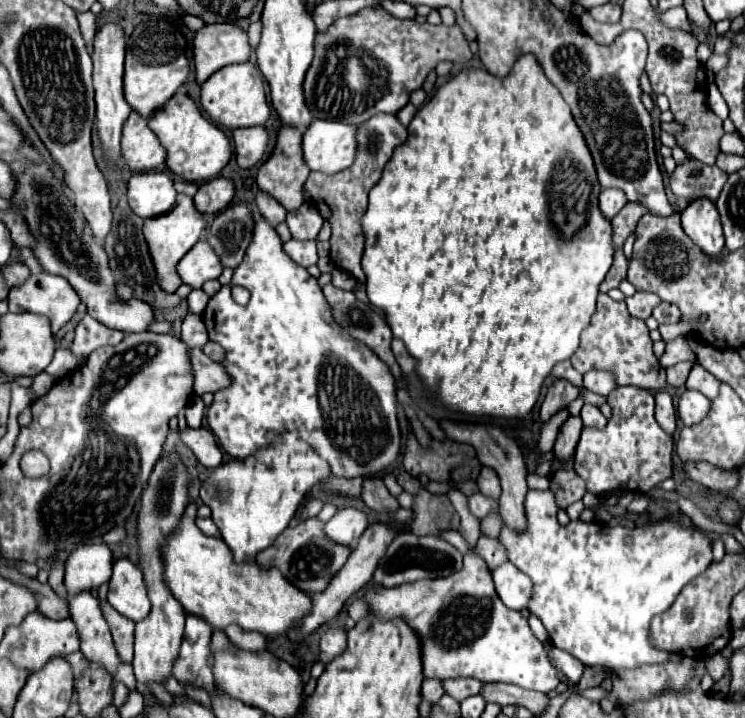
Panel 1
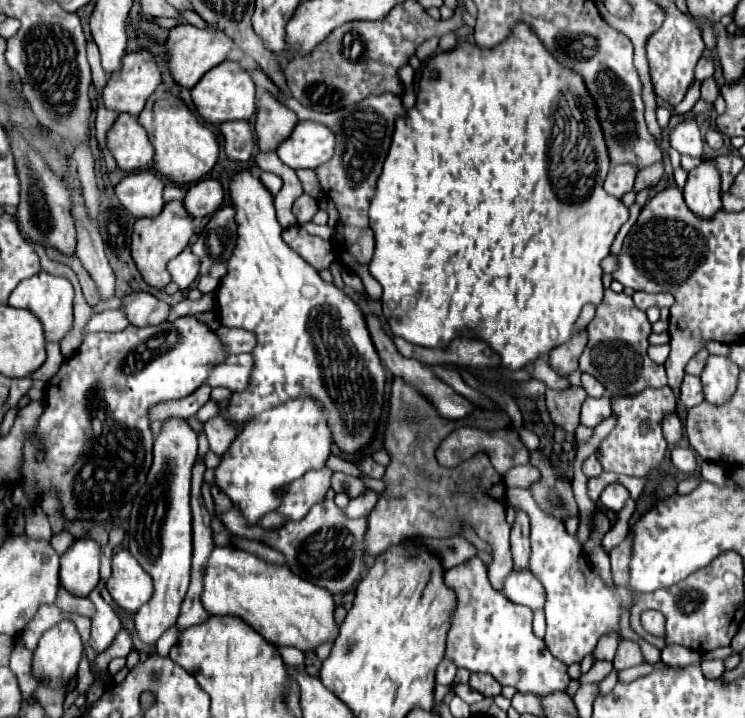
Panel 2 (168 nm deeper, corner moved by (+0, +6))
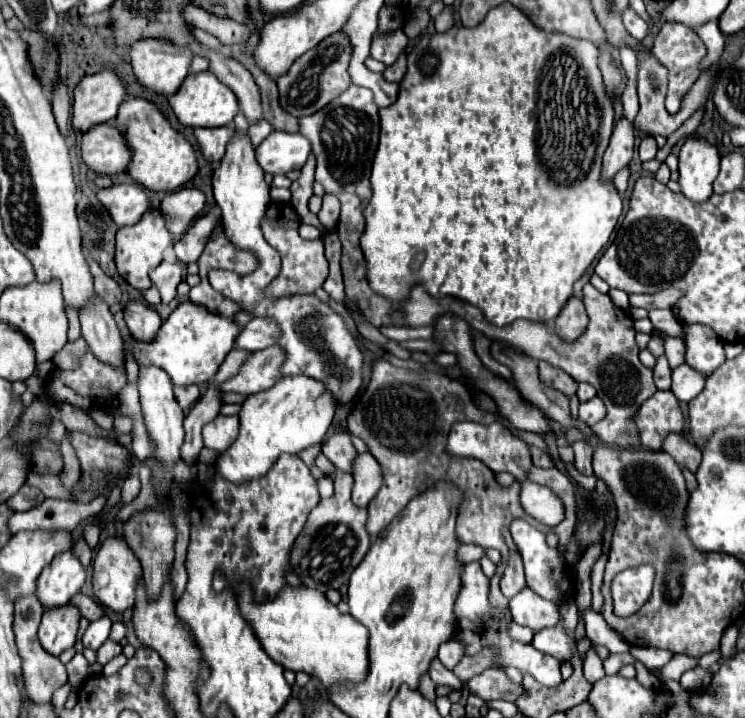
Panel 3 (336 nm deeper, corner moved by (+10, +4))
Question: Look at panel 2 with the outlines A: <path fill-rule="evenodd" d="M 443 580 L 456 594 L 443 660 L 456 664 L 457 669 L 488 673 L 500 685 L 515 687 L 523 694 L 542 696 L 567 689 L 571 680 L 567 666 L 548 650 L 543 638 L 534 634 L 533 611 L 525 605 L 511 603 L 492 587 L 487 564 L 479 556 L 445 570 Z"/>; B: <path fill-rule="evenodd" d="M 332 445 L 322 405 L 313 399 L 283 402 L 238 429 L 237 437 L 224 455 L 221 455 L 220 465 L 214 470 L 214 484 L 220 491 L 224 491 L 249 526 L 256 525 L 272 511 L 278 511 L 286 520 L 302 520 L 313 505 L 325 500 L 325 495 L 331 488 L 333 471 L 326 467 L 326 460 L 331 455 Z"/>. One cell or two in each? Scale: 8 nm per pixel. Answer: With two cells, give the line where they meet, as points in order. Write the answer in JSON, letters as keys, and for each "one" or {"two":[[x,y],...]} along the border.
{"A":"one","B":{"two":[[325,467],[309,470],[299,478],[295,478],[280,495],[281,502],[277,510]]}}

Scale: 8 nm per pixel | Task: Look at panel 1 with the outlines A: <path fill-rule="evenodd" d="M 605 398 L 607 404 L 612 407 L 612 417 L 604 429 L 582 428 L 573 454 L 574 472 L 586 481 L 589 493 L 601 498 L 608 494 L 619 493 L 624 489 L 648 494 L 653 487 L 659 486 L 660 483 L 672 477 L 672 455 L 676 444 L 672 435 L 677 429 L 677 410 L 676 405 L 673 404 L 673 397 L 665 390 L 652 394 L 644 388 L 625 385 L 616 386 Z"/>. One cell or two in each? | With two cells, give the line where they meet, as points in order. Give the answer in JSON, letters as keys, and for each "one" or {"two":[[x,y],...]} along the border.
{"A":{"two":[[655,394],[655,420],[671,436]]}}

